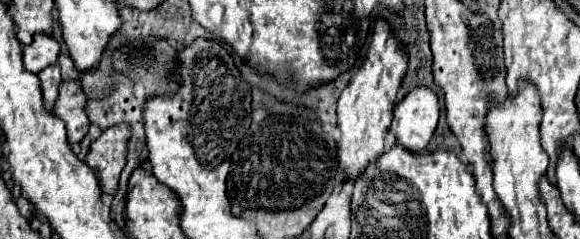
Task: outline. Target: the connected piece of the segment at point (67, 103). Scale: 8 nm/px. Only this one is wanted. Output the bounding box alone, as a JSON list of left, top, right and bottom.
[52,79,90,145]

